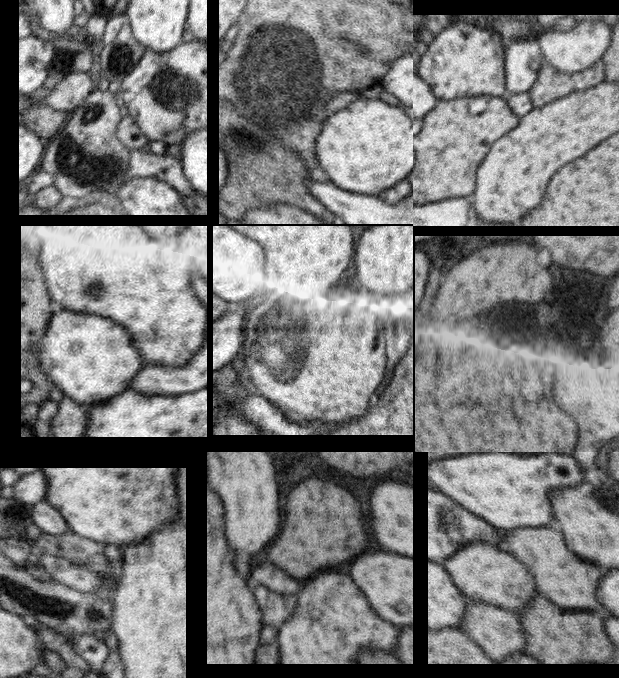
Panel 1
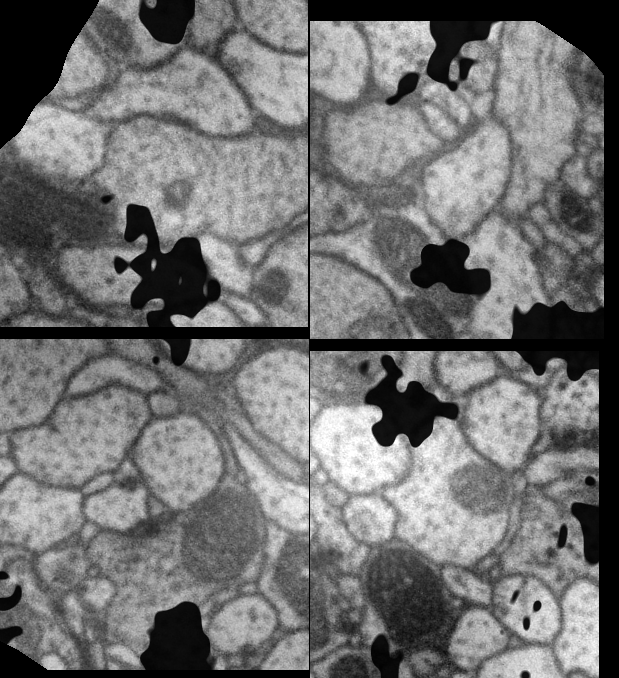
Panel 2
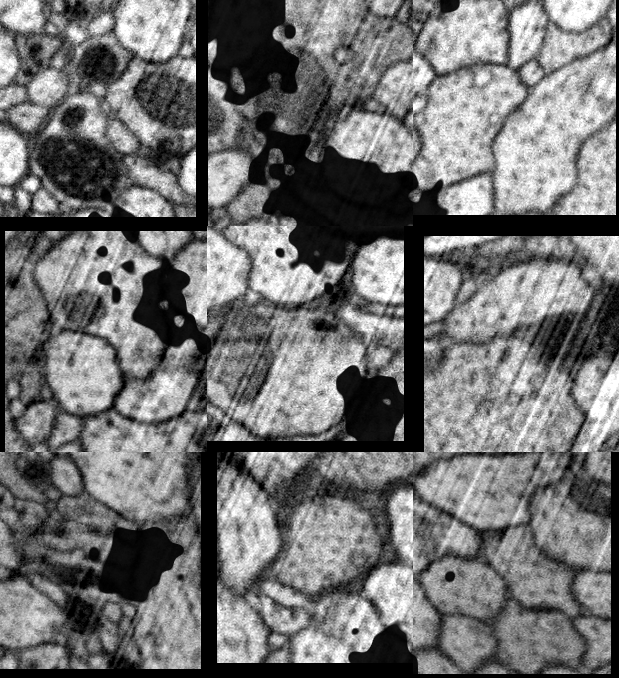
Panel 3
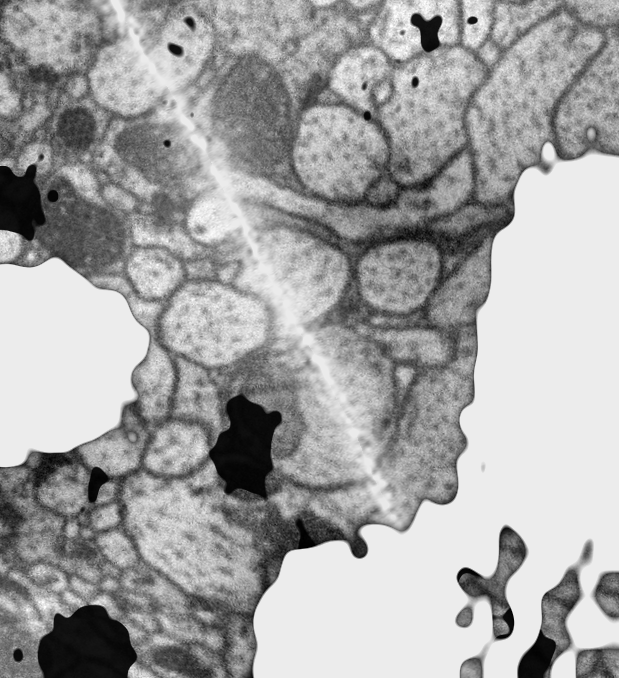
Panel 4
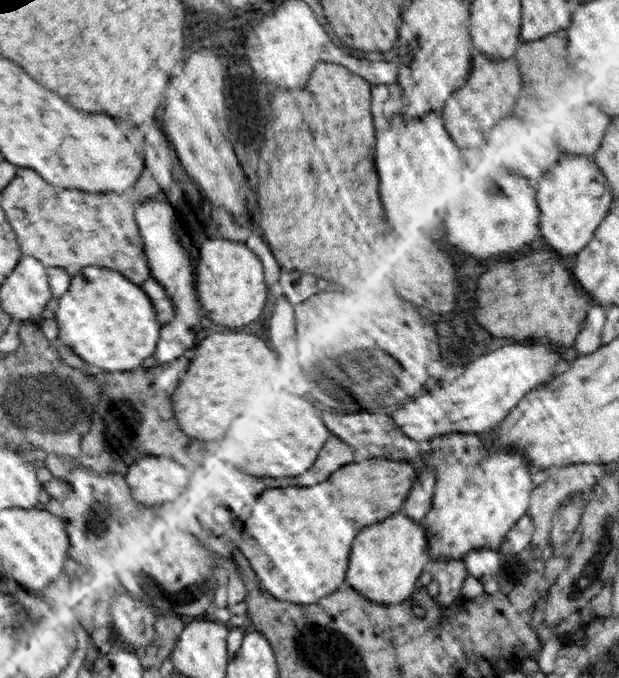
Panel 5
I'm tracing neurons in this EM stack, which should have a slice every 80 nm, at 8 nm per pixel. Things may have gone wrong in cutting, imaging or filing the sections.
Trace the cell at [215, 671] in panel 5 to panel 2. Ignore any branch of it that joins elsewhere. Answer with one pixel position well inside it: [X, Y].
[477, 633]

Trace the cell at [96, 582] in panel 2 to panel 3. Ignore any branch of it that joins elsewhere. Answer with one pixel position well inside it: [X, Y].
[385, 0]

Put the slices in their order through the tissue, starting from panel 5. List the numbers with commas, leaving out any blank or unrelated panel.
5, 1, 3, 4, 2

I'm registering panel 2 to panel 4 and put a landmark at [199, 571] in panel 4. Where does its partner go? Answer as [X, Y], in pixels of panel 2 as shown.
[518, 280]

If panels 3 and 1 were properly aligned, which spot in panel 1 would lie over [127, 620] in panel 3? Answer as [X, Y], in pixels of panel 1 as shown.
[116, 650]

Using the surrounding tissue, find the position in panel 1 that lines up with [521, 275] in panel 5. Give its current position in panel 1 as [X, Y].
[337, 519]

